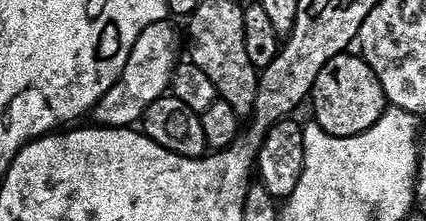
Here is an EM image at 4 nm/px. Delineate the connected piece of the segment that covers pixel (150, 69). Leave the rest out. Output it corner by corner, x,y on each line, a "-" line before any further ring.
169,20
151,22
139,33
118,81
99,98
90,112
90,117
97,122
97,126
104,129
129,128
143,118
151,101
167,94
178,61
178,37
171,23

